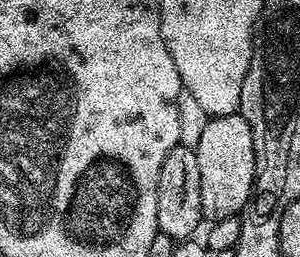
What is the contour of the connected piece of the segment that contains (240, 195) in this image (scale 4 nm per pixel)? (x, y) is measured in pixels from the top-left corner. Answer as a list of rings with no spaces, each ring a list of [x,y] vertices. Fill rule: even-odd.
[[[239,113],[209,118],[195,153],[198,157],[204,219],[216,223],[224,218],[239,216],[252,196],[252,186],[256,180],[256,158],[250,125],[246,125]]]

